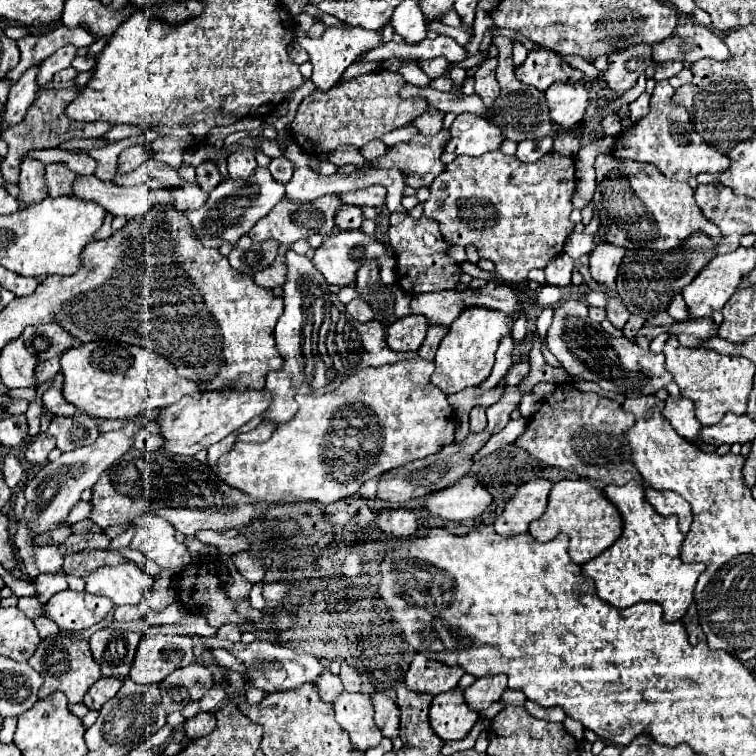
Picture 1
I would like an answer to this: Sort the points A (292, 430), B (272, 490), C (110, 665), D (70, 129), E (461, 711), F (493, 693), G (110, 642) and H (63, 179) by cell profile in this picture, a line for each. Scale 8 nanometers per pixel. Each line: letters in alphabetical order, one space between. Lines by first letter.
A B
C G
D
E
F
H

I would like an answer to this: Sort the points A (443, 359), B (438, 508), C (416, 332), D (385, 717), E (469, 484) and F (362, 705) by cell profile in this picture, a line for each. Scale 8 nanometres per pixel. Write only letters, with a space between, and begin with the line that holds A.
A
B E
C
D
F

